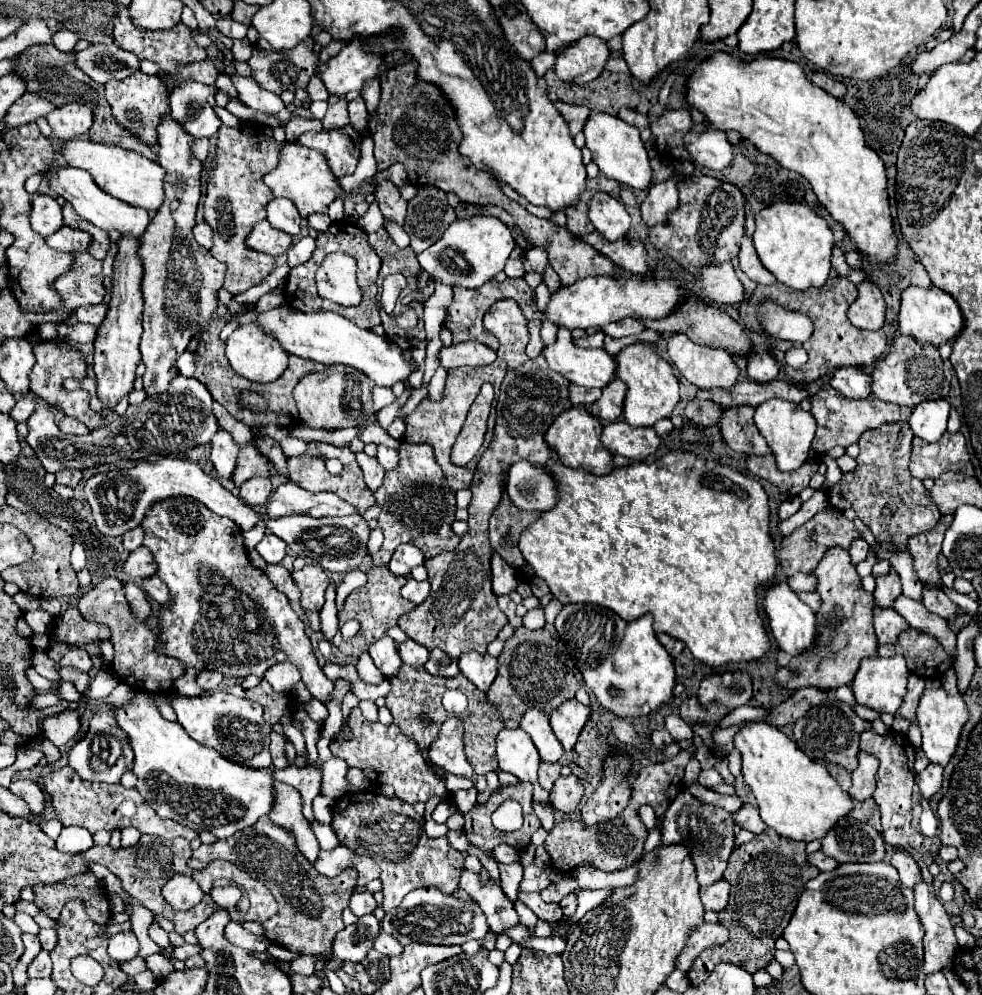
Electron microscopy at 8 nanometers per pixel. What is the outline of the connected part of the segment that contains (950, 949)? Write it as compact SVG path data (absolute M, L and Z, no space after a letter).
M920 882L914 888L914 900L916 900L914 910L920 916L920 922L926 930L924 974L930 976L934 972L946 970L952 964L958 952L958 940L954 936L952 920L948 922L948 912L944 910L944 904L938 900L930 884Z

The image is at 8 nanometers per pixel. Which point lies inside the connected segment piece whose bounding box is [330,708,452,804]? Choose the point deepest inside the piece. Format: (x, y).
(381, 751)

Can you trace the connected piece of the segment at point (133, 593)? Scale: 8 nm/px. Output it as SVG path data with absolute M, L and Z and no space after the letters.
M126 582L126 600L132 608L132 616L140 622L144 622L150 616L150 604L148 598L144 594L144 590L140 586L136 586L134 582Z

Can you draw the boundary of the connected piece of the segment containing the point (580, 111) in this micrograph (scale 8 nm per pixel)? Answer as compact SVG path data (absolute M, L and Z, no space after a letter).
M556 100L554 106L556 106L558 112L562 114L562 118L568 122L572 136L576 136L576 134L582 130L584 122L586 122L588 116L592 114L586 106L574 106L574 104L566 104L566 102L560 102L560 100Z

